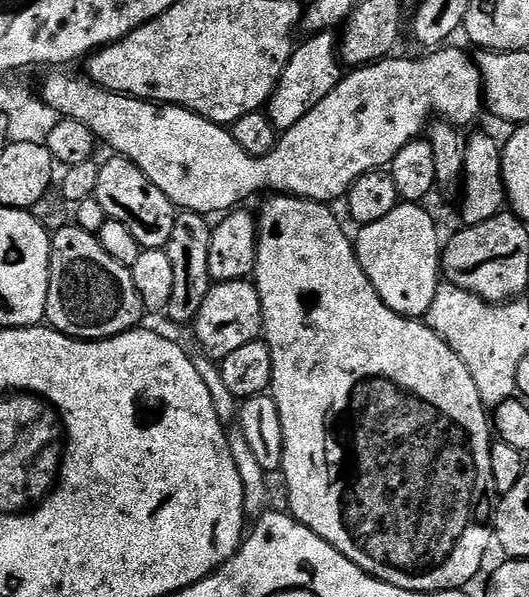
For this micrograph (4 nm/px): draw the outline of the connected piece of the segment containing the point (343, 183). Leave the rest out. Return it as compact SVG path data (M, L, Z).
M444 46L426 53L424 60L395 60L388 58L368 64L366 68L348 71L333 91L326 96L297 126L286 129L276 139L275 148L264 156L250 156L232 138L224 125L206 120L187 108L177 108L174 104L156 104L136 100L133 96L121 96L99 87L86 75L70 76L67 70L51 70L43 80L41 99L57 110L63 118L81 122L93 130L96 141L108 144L112 153L131 160L169 197L176 209L200 214L226 214L238 209L242 200L250 198L254 192L268 188L271 194L300 196L303 200L332 202L346 197L351 183L366 172L383 170L390 165L392 158L410 140L418 140L424 135L431 112L440 112L446 123L456 126L471 124L485 108L481 95L481 77L474 59L471 60L459 48Z

